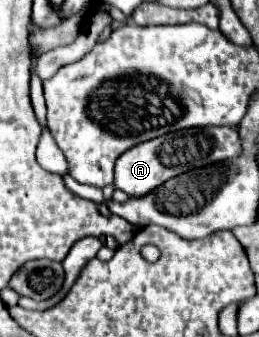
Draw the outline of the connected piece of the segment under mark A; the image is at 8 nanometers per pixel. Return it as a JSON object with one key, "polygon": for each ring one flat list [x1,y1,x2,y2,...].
{"polygon":[[192,127,176,133,168,133,162,137,156,137,152,141,144,141,138,147,128,149,124,155,116,161,116,173,114,173,114,189,124,191,128,197,144,197,148,191,154,191,168,179,186,173,190,169,206,167,216,161,228,161,236,157,242,151,240,137,236,127]]}

